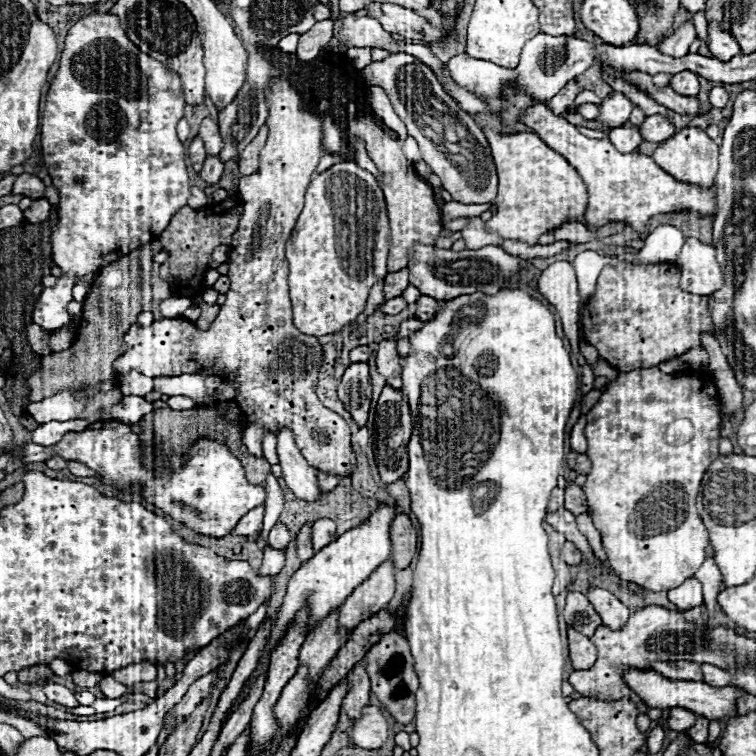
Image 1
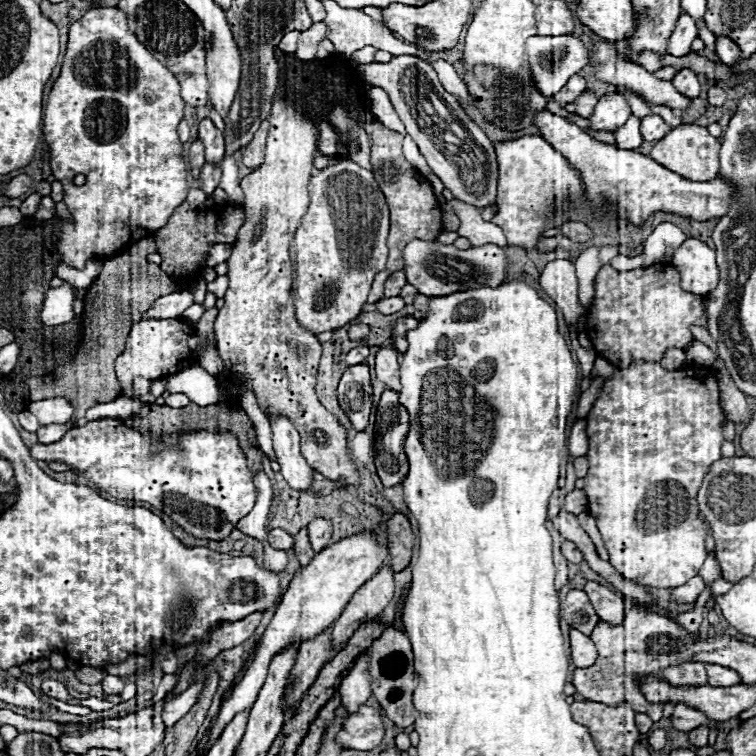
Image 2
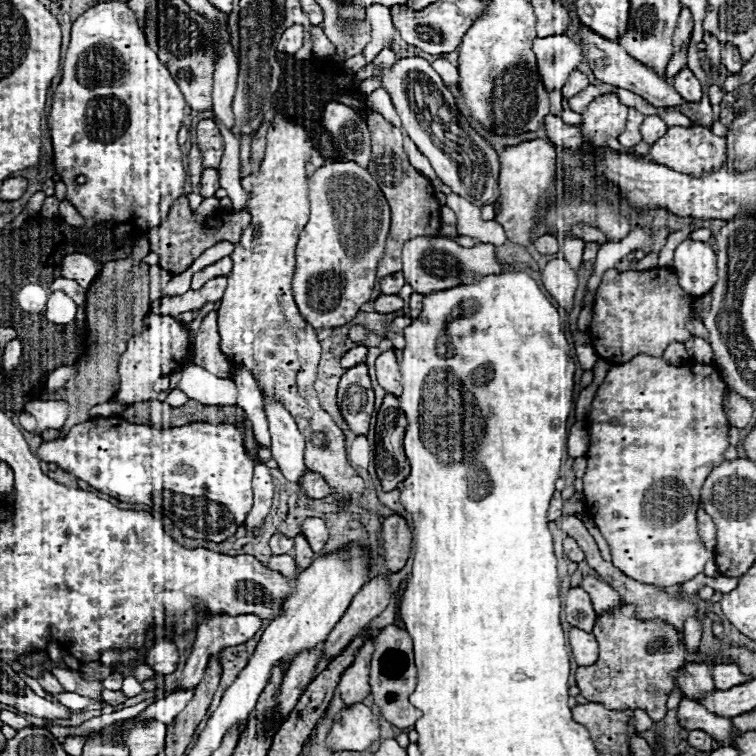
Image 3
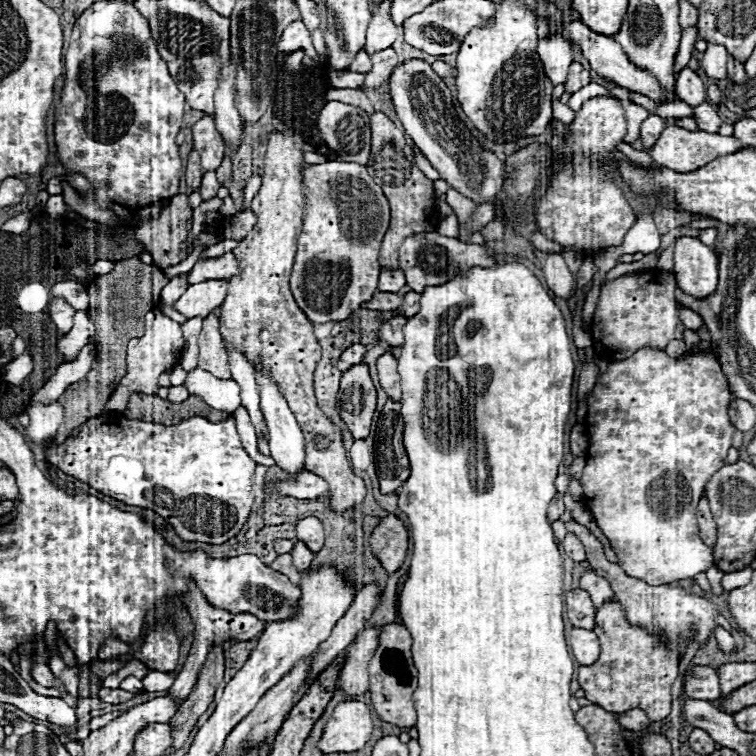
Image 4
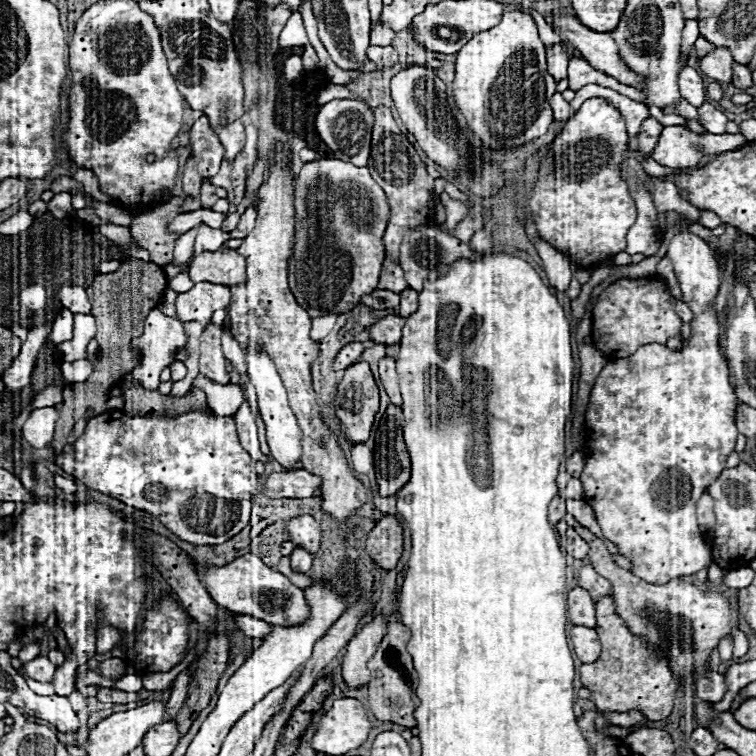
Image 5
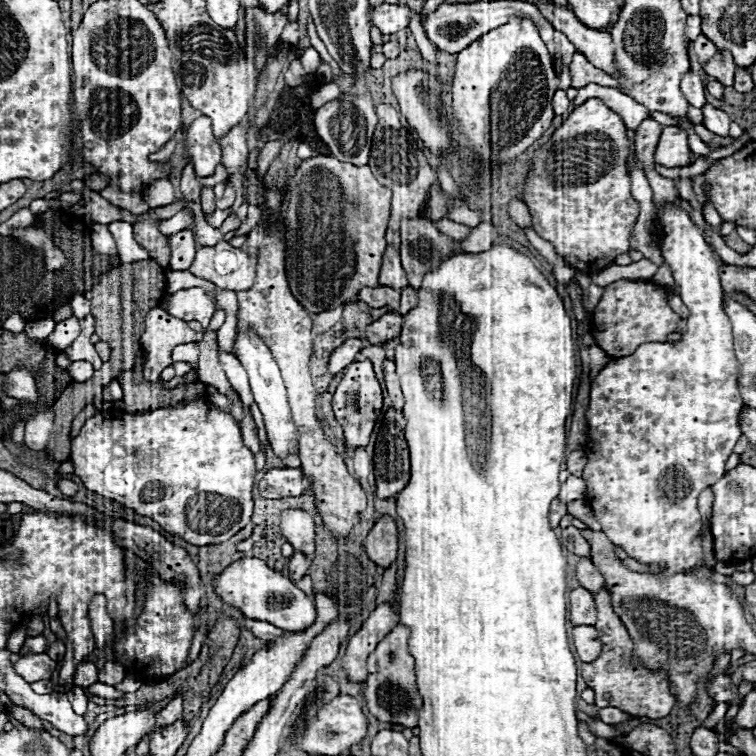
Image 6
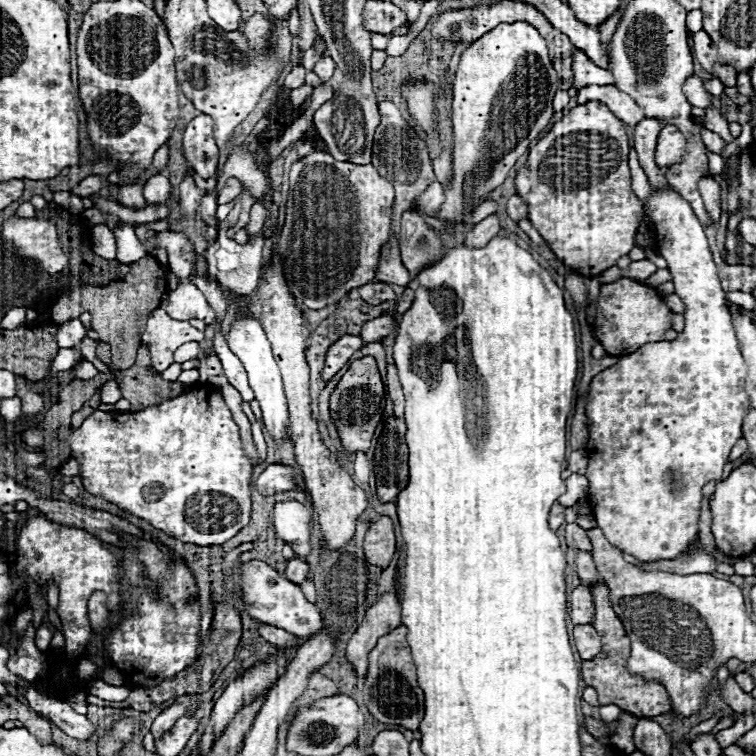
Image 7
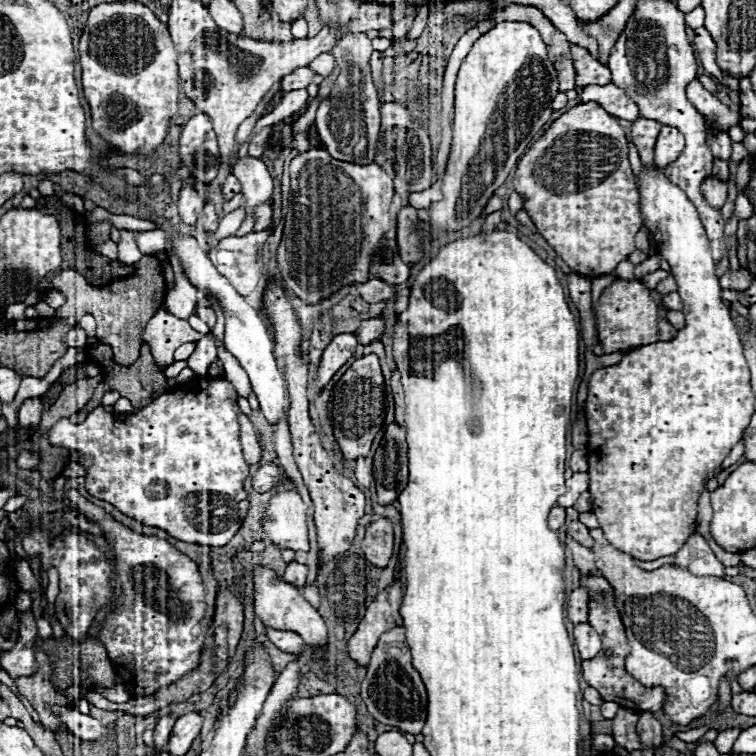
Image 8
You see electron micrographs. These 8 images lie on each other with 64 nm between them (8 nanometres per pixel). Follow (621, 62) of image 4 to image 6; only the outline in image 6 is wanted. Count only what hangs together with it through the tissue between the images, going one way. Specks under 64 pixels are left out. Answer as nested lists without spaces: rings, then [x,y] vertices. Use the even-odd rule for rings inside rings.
[[[538,2],[538,8],[544,14],[544,18],[556,30],[564,32],[568,40],[576,46],[576,50],[582,52],[596,68],[602,68],[604,72],[616,76],[614,42],[610,34],[584,26],[576,16],[572,16],[572,10],[568,10],[566,6],[554,2]]]

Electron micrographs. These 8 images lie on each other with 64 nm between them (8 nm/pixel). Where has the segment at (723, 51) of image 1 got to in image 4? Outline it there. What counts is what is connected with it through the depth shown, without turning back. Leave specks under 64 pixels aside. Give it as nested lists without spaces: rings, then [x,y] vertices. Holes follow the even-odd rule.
[[[732,56],[728,58],[728,76],[734,84],[748,84],[748,76],[744,70],[744,64],[740,64],[738,60],[734,60]]]

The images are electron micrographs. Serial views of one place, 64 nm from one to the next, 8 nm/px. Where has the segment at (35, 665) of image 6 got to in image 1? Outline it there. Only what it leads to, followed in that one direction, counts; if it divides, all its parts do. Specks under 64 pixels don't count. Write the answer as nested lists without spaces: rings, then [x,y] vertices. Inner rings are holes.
[[[54,682],[44,684],[44,694],[46,694],[50,700],[54,700],[54,702],[58,702],[58,704],[62,704],[62,706],[68,706],[68,708],[78,706],[78,700],[74,698],[74,694],[72,694],[66,686],[62,686],[62,684],[54,684]]]

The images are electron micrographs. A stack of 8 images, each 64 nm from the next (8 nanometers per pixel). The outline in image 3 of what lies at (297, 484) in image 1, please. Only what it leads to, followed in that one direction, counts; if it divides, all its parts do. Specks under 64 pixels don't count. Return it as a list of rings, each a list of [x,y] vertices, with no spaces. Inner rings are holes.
[[[264,396],[264,412],[272,434],[272,458],[290,482],[300,482],[306,472],[304,464],[304,436],[296,428],[290,412],[278,402]]]

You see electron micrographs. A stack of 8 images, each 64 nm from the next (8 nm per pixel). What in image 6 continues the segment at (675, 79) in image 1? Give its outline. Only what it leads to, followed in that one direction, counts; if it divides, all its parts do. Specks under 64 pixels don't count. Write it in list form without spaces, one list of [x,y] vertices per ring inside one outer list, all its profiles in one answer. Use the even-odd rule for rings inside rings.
[[[688,72],[684,78],[682,78],[682,94],[686,96],[686,100],[696,106],[696,108],[702,108],[706,104],[706,90],[704,90],[704,84],[700,80],[700,76],[696,72]]]

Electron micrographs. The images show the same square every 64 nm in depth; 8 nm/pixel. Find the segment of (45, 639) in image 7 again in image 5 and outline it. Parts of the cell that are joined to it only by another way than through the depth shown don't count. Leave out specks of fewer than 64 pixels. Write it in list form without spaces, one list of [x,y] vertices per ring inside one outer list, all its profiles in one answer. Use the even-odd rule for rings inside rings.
[[[28,642],[28,644],[22,646],[18,658],[20,658],[22,664],[26,664],[38,654],[40,654],[40,642]]]

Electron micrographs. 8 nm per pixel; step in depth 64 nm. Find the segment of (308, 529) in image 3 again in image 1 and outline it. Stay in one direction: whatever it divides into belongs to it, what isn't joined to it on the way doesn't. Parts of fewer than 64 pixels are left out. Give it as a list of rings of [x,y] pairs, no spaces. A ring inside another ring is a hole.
[[[320,518],[312,524],[312,544],[314,544],[314,550],[318,552],[318,548],[324,548],[326,544],[332,542],[336,534],[336,524],[328,518]]]

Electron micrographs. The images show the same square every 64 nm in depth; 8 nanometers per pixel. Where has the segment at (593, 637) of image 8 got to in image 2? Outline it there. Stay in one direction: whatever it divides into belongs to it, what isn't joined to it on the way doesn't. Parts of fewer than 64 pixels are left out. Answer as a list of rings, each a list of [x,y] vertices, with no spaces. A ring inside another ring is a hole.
[[[576,628],[570,630],[570,650],[572,650],[572,660],[578,668],[588,668],[590,664],[596,662],[598,652],[596,652],[592,638],[582,634]]]

